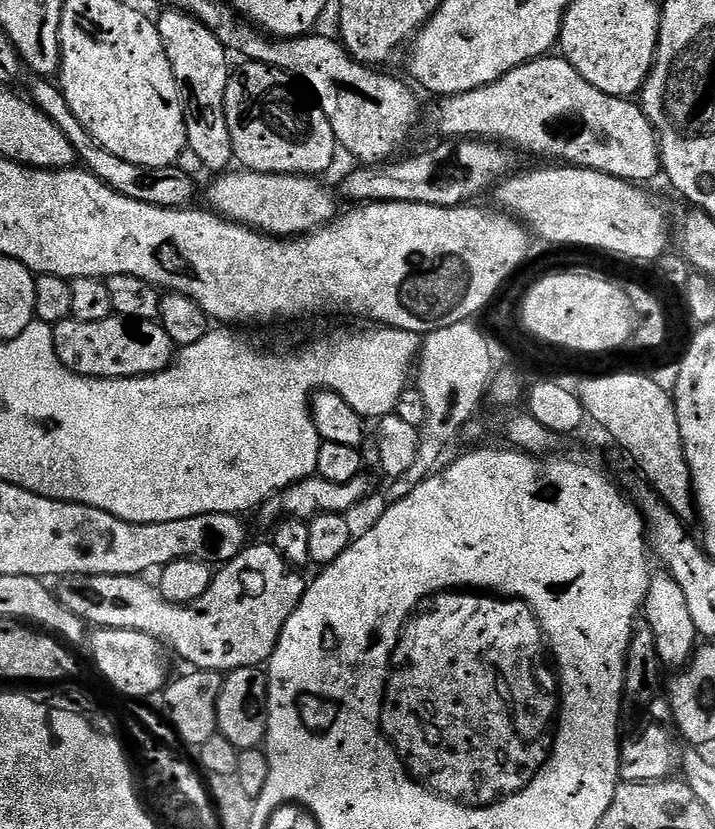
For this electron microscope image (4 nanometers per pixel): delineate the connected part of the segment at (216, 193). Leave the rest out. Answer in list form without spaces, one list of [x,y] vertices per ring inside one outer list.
[[[247,170],[225,171],[217,175],[208,188],[211,211],[235,224],[254,228],[265,236],[295,238],[306,236],[324,225],[332,223],[338,215],[337,193],[319,184],[319,179],[311,176],[283,176],[269,172],[249,172]]]

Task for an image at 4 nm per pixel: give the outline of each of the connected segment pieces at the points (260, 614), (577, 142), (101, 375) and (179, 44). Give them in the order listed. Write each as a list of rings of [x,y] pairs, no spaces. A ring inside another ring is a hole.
[[[249,543],[228,564],[213,575],[206,594],[189,604],[172,604],[160,597],[159,587],[147,584],[139,576],[66,576],[54,588],[61,606],[70,610],[85,625],[97,628],[125,628],[150,634],[161,645],[173,648],[193,669],[201,672],[227,674],[239,668],[258,668],[267,665],[280,640],[282,630],[304,597],[306,580],[299,576],[293,565],[286,563],[282,554],[271,543]]]
[[[559,54],[540,56],[529,64],[510,70],[498,82],[490,82],[478,90],[446,96],[435,101],[432,124],[444,138],[475,138],[499,142],[513,149],[533,152],[536,156],[553,156],[553,161],[568,166],[589,168],[602,174],[610,174],[619,180],[644,182],[662,172],[660,142],[656,127],[648,120],[641,105],[635,99],[602,94],[598,86],[590,86],[574,66]]]
[[[113,314],[102,322],[78,322],[67,319],[52,329],[54,346],[61,364],[78,376],[91,376],[93,380],[125,380],[135,376],[153,376],[166,370],[174,359],[174,345],[170,334],[155,319],[133,320]]]
[[[169,7],[164,10],[164,13],[156,20],[156,29],[162,38],[166,58],[174,70],[174,78],[180,83],[180,98],[184,102],[184,121],[188,131],[188,147],[192,148],[199,158],[202,158],[205,169],[209,173],[223,173],[234,160],[230,142],[230,126],[226,122],[226,110],[224,109],[226,86],[230,75],[230,67],[228,68],[230,53],[224,43],[201,20],[195,20],[189,12],[181,12],[178,8]]]

